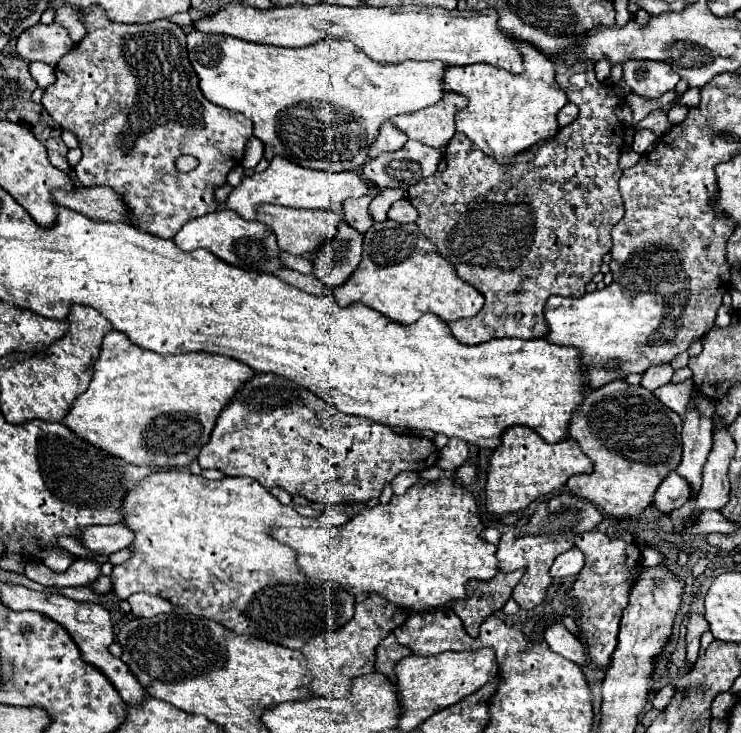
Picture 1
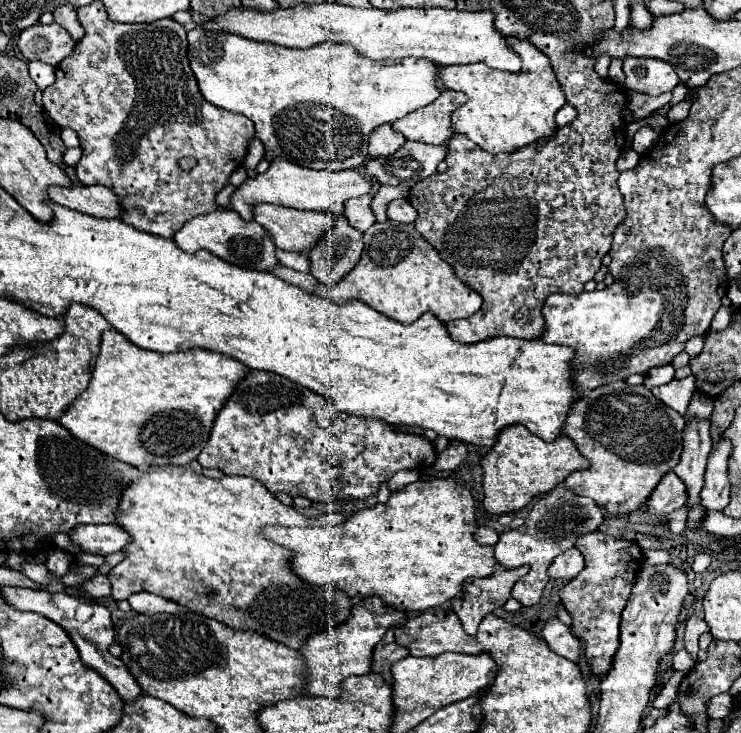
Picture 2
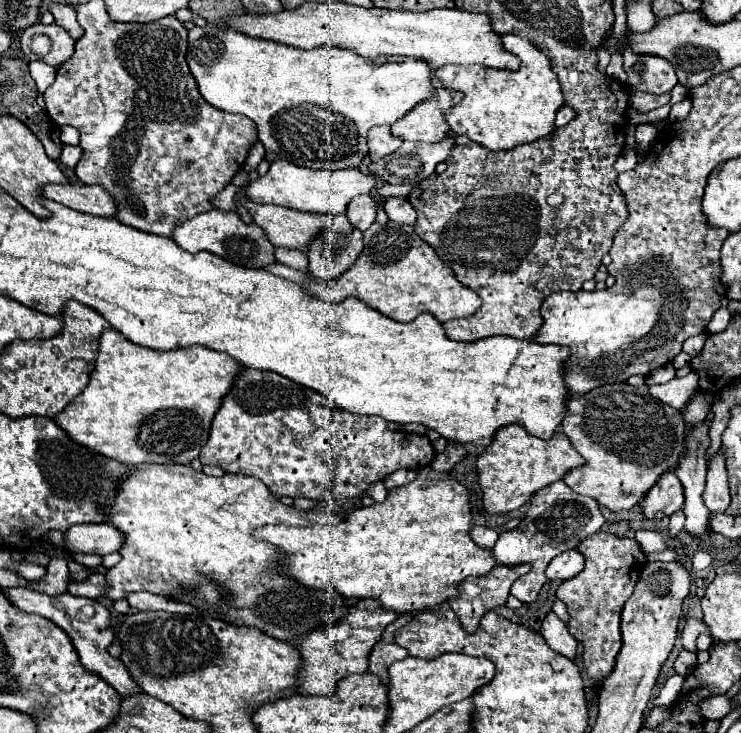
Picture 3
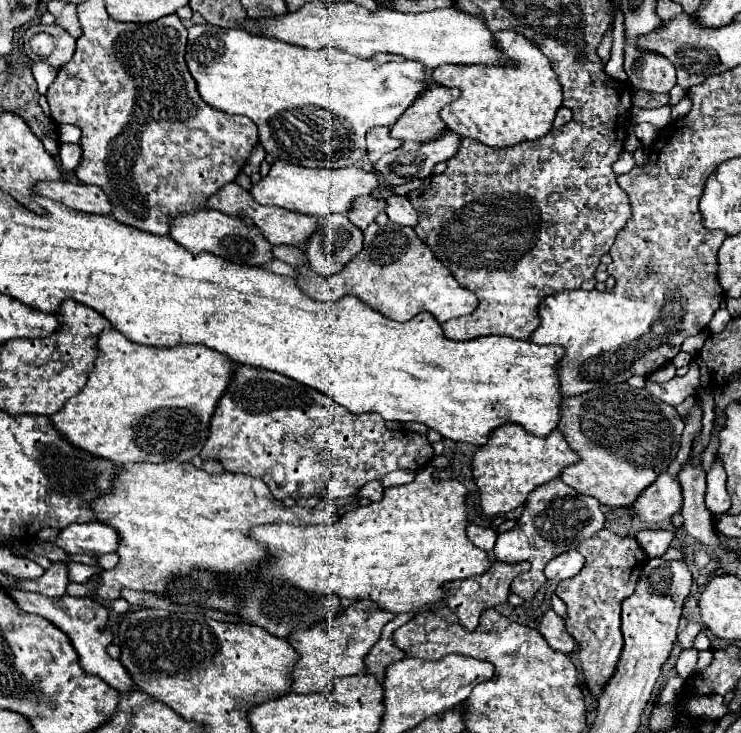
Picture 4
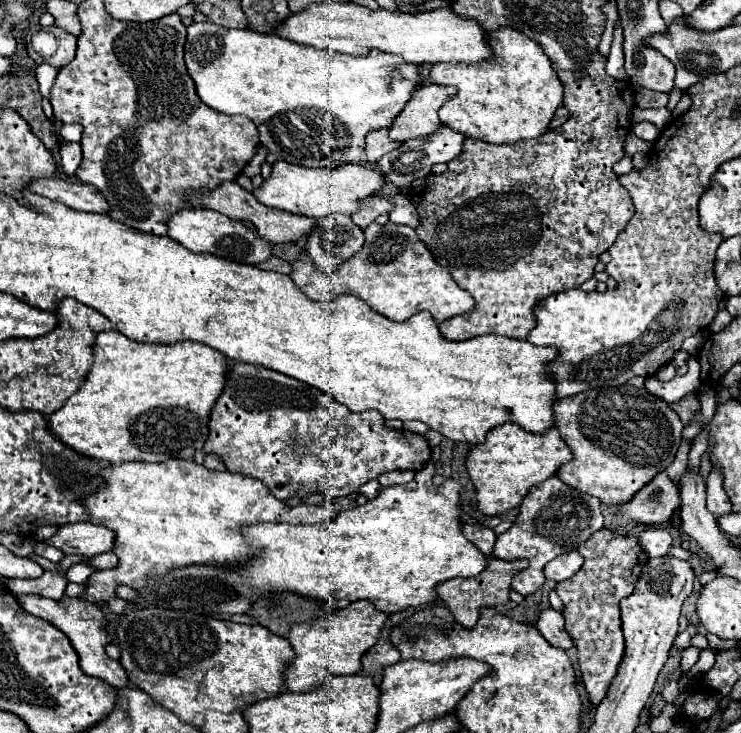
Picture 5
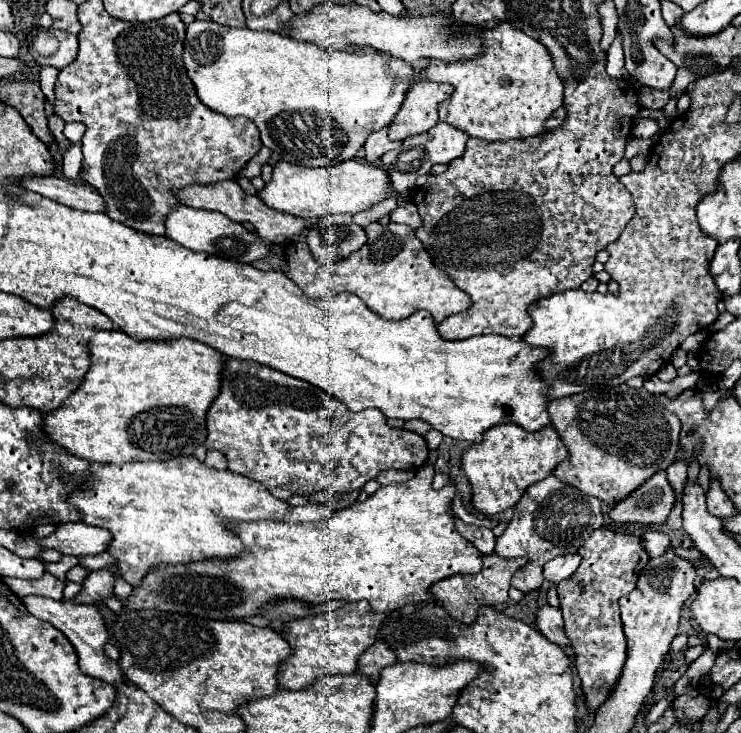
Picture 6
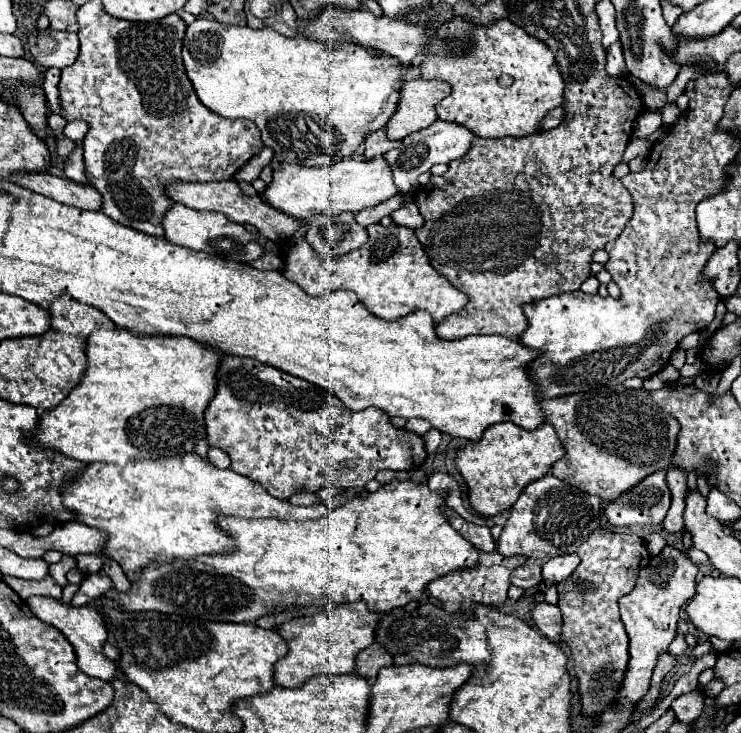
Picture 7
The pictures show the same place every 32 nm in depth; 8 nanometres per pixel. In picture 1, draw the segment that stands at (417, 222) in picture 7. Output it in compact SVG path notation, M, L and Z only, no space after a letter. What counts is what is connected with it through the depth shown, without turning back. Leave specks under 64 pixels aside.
M396 200L392 206L390 206L390 210L388 210L388 218L392 218L392 220L396 220L396 222L414 222L416 220L416 210L414 210L414 206L408 202L408 200Z

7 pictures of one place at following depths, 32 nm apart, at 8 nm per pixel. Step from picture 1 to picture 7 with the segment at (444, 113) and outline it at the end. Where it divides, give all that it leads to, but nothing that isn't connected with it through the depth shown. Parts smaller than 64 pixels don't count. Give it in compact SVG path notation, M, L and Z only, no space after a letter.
M406 80L400 88L396 112L386 122L388 140L402 140L408 134L432 124L438 116L434 106L450 94L450 86L442 80Z

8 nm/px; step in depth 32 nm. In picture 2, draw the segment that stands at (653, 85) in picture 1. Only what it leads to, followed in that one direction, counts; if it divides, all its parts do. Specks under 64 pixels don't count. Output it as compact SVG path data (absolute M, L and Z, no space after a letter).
M626 56L624 74L626 74L626 86L630 90L652 96L670 92L680 82L674 68L668 62L656 58Z

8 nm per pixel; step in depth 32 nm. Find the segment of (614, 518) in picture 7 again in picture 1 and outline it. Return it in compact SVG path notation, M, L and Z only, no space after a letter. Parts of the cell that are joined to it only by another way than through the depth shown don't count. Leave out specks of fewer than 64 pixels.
M670 472L654 494L654 508L660 514L670 514L672 510L676 510L684 502L688 502L688 498L690 498L688 484L684 484L684 480L680 480L680 476L676 476L676 472Z

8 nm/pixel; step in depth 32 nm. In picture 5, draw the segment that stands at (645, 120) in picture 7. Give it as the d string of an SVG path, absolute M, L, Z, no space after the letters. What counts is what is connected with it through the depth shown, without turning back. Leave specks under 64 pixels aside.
M638 122L638 124L634 124L634 134L642 140L652 142L658 136L658 128L652 122Z

